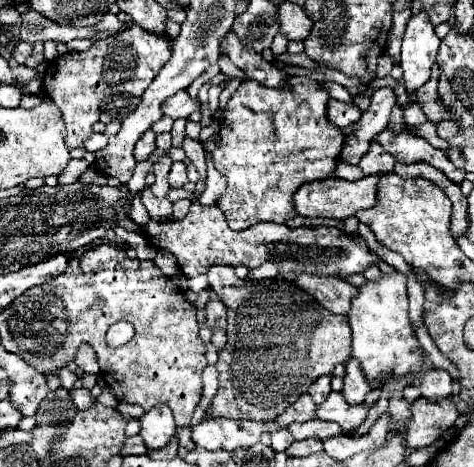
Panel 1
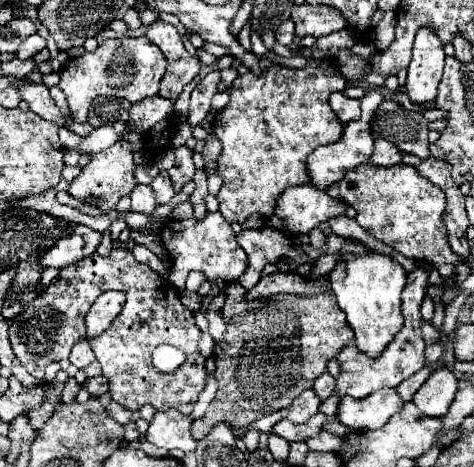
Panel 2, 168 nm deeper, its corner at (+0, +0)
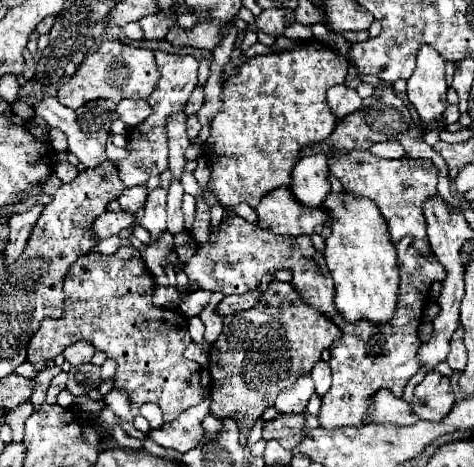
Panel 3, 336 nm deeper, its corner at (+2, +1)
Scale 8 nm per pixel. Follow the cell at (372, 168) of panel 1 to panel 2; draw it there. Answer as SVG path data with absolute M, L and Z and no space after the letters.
M377 139L373 155L371 155L371 163L377 165L377 167L399 165L401 163L401 153L399 153L399 149L393 143L389 143L385 139Z

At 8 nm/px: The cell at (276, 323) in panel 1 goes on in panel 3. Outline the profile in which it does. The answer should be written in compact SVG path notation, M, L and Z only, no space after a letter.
M273 280L253 308L223 318L223 332L209 348L213 414L233 418L245 446L263 410L273 406L281 390L293 386L299 376L309 374L313 364L321 360L321 352L339 338L339 328L313 306L305 304L289 282Z

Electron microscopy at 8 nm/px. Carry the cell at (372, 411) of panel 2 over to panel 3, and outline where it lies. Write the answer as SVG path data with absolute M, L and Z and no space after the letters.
M379 390L369 406L369 424L395 424L395 426L411 426L419 420L413 408L403 400L393 396L387 390Z

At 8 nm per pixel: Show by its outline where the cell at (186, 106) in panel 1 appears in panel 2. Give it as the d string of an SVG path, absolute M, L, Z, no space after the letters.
M161 95L147 97L131 107L129 121L133 123L137 133L145 133L153 125L157 125L159 121L169 117L173 113L173 105L175 105L173 101L169 101L167 97L161 97Z

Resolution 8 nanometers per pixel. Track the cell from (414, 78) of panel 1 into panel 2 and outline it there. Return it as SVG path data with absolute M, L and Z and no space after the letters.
M421 27L413 43L413 59L407 67L405 91L417 105L433 101L443 73L443 43L431 29Z

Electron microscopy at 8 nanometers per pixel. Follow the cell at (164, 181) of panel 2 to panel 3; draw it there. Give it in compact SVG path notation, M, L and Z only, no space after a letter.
M155 188L153 192L149 192L141 226L151 234L153 240L159 240L159 236L163 236L163 232L167 230L165 206L167 206L167 190L165 188Z

